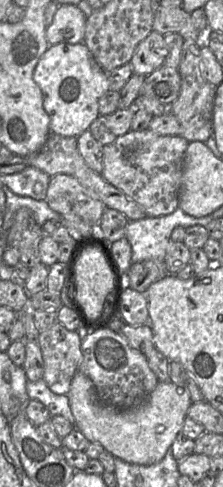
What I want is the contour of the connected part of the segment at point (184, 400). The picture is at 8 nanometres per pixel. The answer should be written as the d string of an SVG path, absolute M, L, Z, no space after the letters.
M77 372L67 394L78 429L89 442L99 443L115 458L127 463L152 465L160 462L181 433L192 403L189 392L171 381L158 382L144 403L136 408L119 410L103 403L91 379Z

